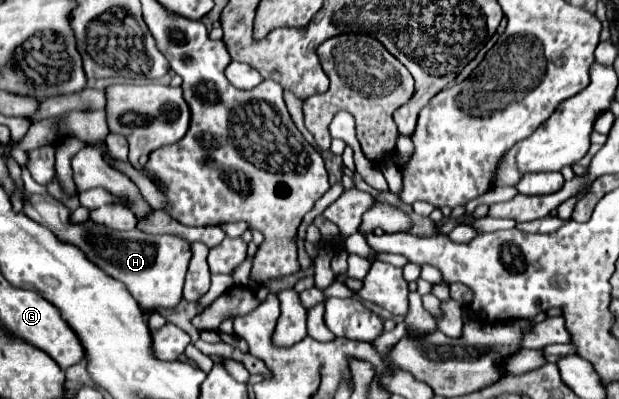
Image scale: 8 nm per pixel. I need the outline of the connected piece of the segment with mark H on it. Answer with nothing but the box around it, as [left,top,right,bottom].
[23,194,191,310]

